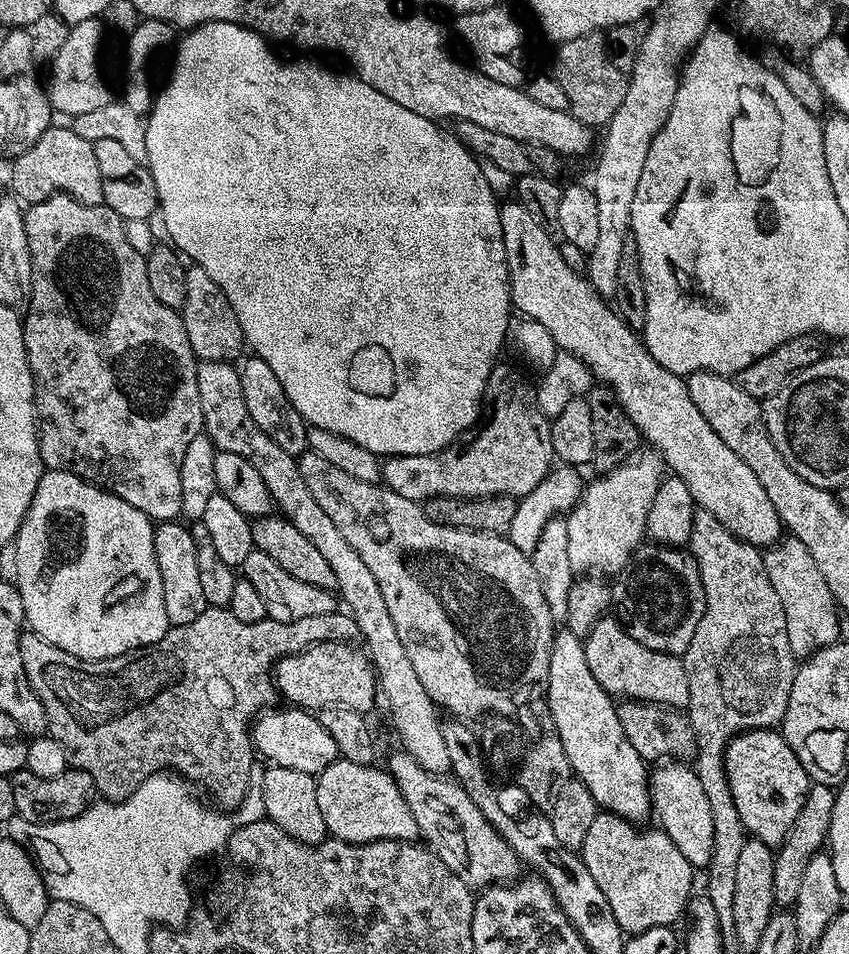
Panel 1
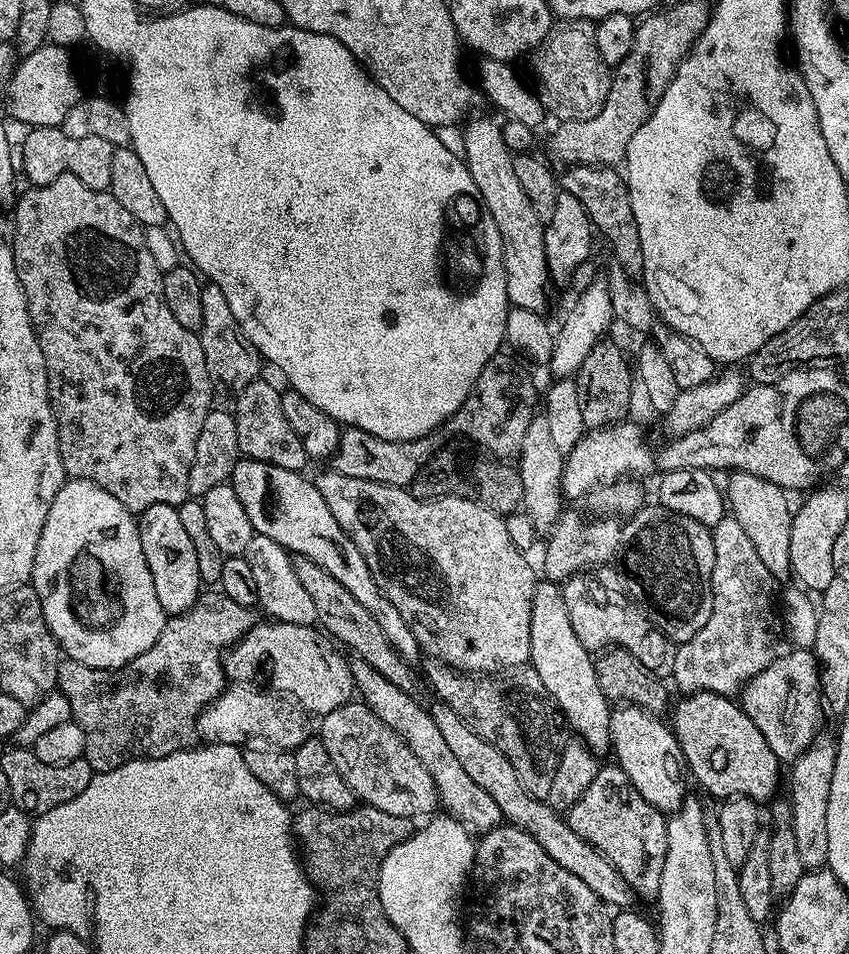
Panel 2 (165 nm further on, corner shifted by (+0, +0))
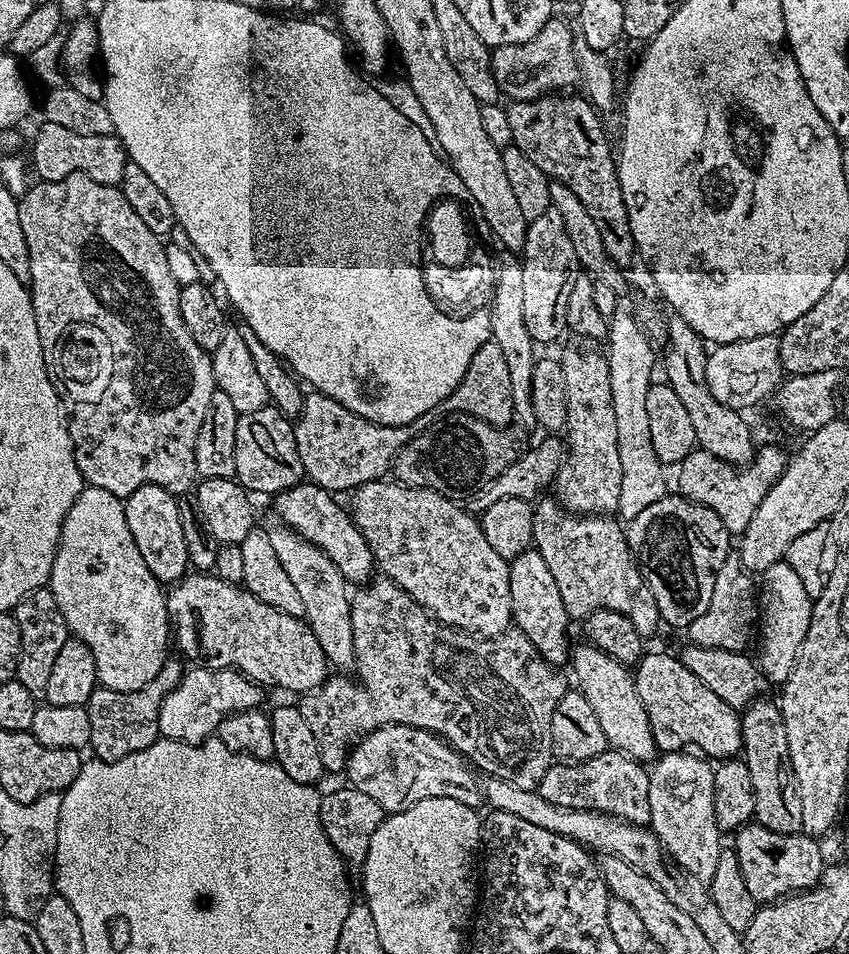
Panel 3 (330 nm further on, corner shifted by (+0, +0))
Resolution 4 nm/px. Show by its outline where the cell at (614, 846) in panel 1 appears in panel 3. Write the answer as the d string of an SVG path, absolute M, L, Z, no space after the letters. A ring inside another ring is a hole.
M609 750L589 760L556 762L542 774L538 789L546 802L567 808L589 808L591 812L605 812L631 824L650 825L649 769L639 760Z

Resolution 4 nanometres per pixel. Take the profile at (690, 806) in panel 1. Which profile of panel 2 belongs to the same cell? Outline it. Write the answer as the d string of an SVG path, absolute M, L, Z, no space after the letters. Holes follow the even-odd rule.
M637 704L613 707L610 718L611 749L616 752L615 763L624 771L626 778L630 778L634 790L638 790L638 794L642 794L642 798L646 798L646 802L659 812L671 814L680 808L686 797L686 765L675 732L655 715L659 716L655 711L639 708Z

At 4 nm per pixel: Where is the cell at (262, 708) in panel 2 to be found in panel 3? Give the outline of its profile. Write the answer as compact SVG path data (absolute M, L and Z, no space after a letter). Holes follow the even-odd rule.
M199 666L181 675L178 686L164 695L158 714L160 735L165 740L177 740L183 744L201 744L215 733L226 717L235 712L245 712L263 705L265 689L255 680L248 679L234 668L210 668Z

